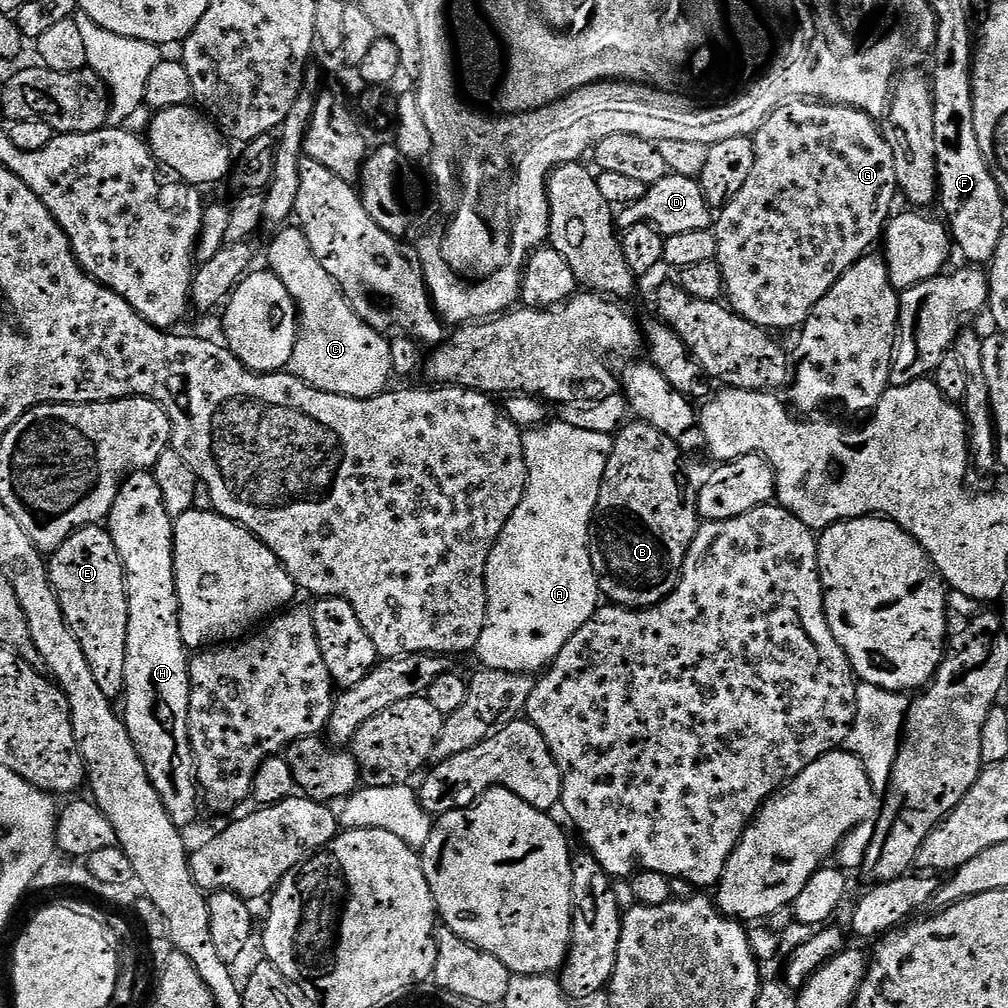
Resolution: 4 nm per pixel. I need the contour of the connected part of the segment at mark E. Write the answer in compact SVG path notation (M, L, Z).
M107 527L78 528L73 536L67 536L60 543L60 547L51 553L48 560L48 573L50 582L58 594L58 602L62 602L62 614L66 614L66 622L72 627L82 646L82 654L86 654L86 662L90 662L90 670L94 670L94 679L98 681L102 694L106 694L109 698L123 697L126 682L128 599L124 567L118 558L118 550L110 538Z

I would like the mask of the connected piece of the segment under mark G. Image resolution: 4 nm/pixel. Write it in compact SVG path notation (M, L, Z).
M792 99L792 100L787 100L787 101L785 101L785 102L784 102L784 103L783 103L783 104L780 104L780 105L778 105L778 106L777 106L777 108L776 108L776 109L774 109L774 111L772 111L772 112L771 112L771 113L770 113L770 114L769 114L769 116L768 116L768 117L766 117L766 119L765 119L765 121L764 121L764 122L762 122L762 126L761 126L761 128L760 128L760 129L759 129L759 130L758 130L758 131L756 131L756 132L755 132L755 135L754 135L754 139L753 139L753 146L754 146L754 166L753 166L753 167L751 167L751 171L750 171L750 176L749 176L749 177L748 177L748 178L747 178L747 179L746 179L746 184L745 184L745 185L744 185L744 186L742 186L742 190L739 190L739 191L738 191L738 192L737 192L737 194L736 194L736 196L735 196L735 197L733 197L733 199L732 199L732 200L731 200L731 201L729 201L729 202L728 202L728 203L727 203L727 204L725 204L725 205L724 205L724 206L723 206L723 207L721 207L721 208L720 208L720 209L719 209L719 212L718 212L718 219L717 219L717 220L716 220L716 221L715 221L715 224L714 224L714 231L715 231L715 233L716 233L716 241L717 241L717 242L718 242L718 250L717 250L717 251L716 251L716 259L715 259L715 261L716 261L716 263L717 263L717 264L719 264L719 265L720 265L720 273L721 273L721 274L722 274L722 278L723 278L723 279L724 279L724 292L725 292L725 293L726 293L726 300L727 300L727 303L728 303L728 304L729 304L729 305L730 305L730 307L731 307L731 309L732 309L732 311L733 311L733 312L737 312L737 313L738 313L738 314L739 314L739 316L741 316L741 317L742 317L742 318L746 318L746 322L754 322L754 326L758 326L758 327L759 327L759 328L762 328L762 329L765 329L765 330L777 330L777 329L776 329L776 328L793 328L793 330L796 330L796 329L799 329L799 328L800 328L800 327L801 327L801 326L802 326L802 325L804 325L804 323L805 323L805 322L806 322L806 321L807 321L807 320L808 320L808 315L810 315L810 313L812 313L812 311L813 311L813 310L814 310L814 306L818 306L818 302L822 302L822 298L826 298L826 294L827 294L827 293L828 293L828 291L830 291L830 290L831 290L831 289L832 289L832 287L833 287L833 286L834 286L834 282L838 282L838 278L842 278L842 274L846 274L846 270L850 270L850 266L854 266L854 262L858 262L858 261L859 261L859 260L860 260L860 259L861 259L861 258L863 258L863 256L865 256L865 254L866 254L866 253L867 253L867 252L868 252L868 251L869 251L869 249L871 249L871 248L868 248L868 247L870 247L870 246L871 246L871 244L872 244L872 243L874 243L874 242L875 242L875 240L876 240L876 243L877 243L877 241L879 241L879 240L880 240L880 239L881 239L881 237L883 237L883 235L884 235L884 229L885 229L885 227L886 227L886 225L887 225L887 223L888 223L888 221L889 221L889 219L890 219L890 217L891 217L891 216L892 216L892 215L893 215L893 212L894 212L894 207L893 207L893 208L892 208L892 203L894 203L894 202L895 202L895 200L896 200L896 196L897 196L897 200L898 200L898 189L897 189L897 186L896 186L896 175L895 175L895 174L894 174L894 153L892 153L892 152L891 152L891 150L890 150L890 146L886 146L886 138L885 138L885 137L884 137L884 133L883 133L883 131L882 131L882 128L881 128L881 125L880 125L880 124L879 124L879 123L877 123L877 121L876 121L876 120L875 120L875 119L873 119L873 117L871 117L871 116L867 116L867 115L866 115L866 113L865 113L865 112L864 112L864 111L863 111L863 110L861 110L861 109L860 109L860 108L849 108L849 107L848 107L848 105L847 105L847 104L830 104L830 103L825 103L825 102L817 102L817 101L816 101L816 100L815 100L815 99Z

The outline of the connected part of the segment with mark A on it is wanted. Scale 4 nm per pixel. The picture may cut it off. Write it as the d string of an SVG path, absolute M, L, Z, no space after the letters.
M559 418L553 419L553 424L545 422L539 428L531 428L524 432L524 457L528 467L528 489L524 491L522 502L518 502L518 510L514 510L514 514L510 514L498 542L492 547L490 558L486 562L486 574L484 575L486 598L488 599L486 626L482 630L482 638L478 638L474 649L475 655L480 655L479 663L483 667L521 674L536 674L547 669L562 650L562 646L566 646L566 642L570 642L570 638L574 638L574 634L578 634L578 630L582 630L582 626L586 626L589 618L594 615L597 608L601 607L602 597L590 558L588 535L592 533L592 522L596 514L596 503L600 497L602 478L606 470L606 462L612 453L612 441L613 437L609 434L598 434L594 430L578 430L578 426L570 426Z

